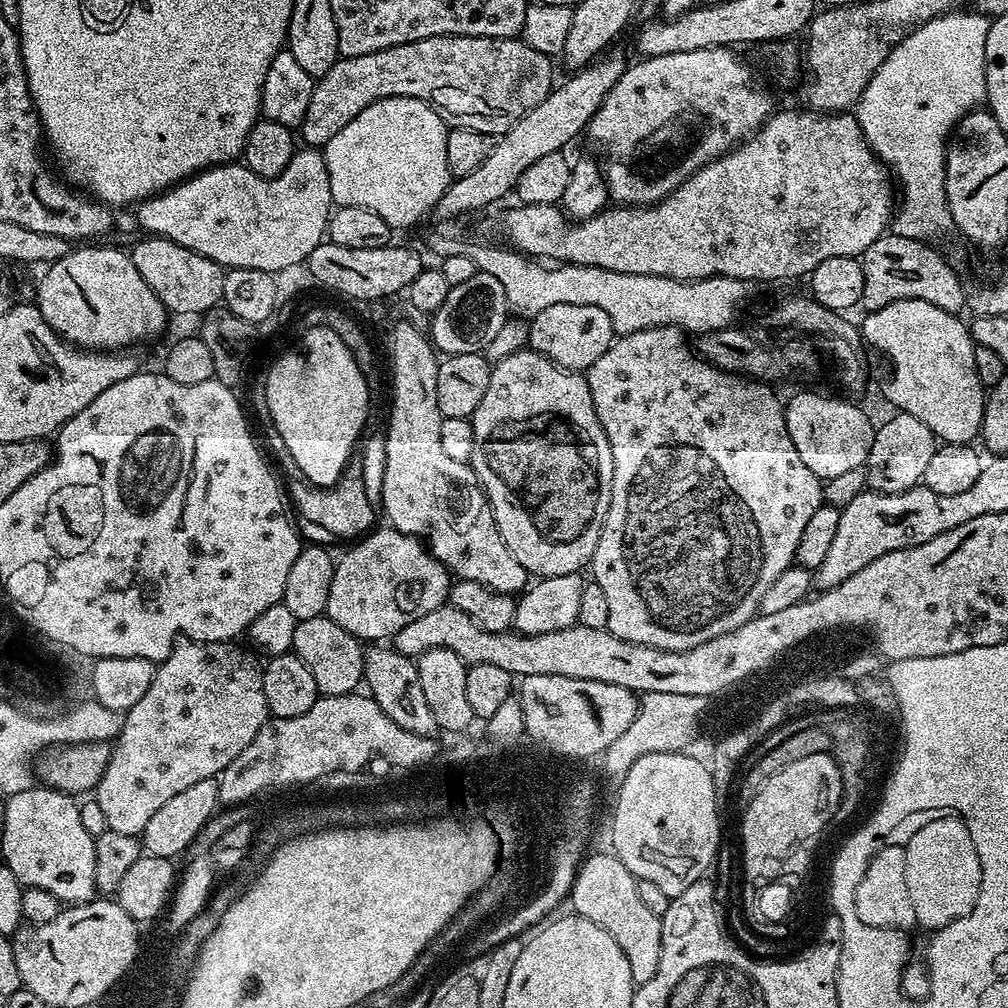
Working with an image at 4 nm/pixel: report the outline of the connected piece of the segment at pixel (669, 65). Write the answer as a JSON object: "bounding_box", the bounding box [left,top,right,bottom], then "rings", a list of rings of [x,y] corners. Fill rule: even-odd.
{"bounding_box":[586,47,774,206],"rings":[[[731,47],[703,48],[682,54],[662,54],[661,56],[640,58],[637,59],[637,64],[629,63],[625,67],[622,78],[618,78],[618,82],[614,82],[610,94],[606,94],[602,106],[598,106],[598,110],[586,129],[586,136],[592,139],[592,144],[596,147],[597,154],[595,153],[595,155],[602,161],[602,171],[608,195],[617,205],[647,206],[665,200],[674,190],[678,190],[678,186],[682,186],[682,182],[689,180],[699,168],[706,166],[711,160],[718,159],[719,156],[725,156],[731,148],[735,148],[737,144],[751,136],[756,129],[762,127],[765,120],[772,115],[774,105],[772,105],[771,94],[766,89],[759,88],[752,81],[751,66],[736,52],[739,51],[733,50]]]}

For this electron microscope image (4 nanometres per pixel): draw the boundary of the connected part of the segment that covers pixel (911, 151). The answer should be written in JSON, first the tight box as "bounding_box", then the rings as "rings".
{"bounding_box":[854,10,992,241],"rings":[[[953,10],[945,12],[943,16],[936,16],[932,20],[927,20],[925,24],[917,24],[907,36],[901,38],[899,44],[895,44],[890,50],[890,54],[886,58],[886,62],[882,62],[882,66],[878,66],[878,70],[874,74],[874,78],[870,78],[870,82],[866,86],[864,93],[860,95],[860,99],[854,105],[854,115],[856,121],[864,120],[862,132],[866,138],[868,145],[874,151],[878,148],[892,148],[892,161],[888,163],[889,169],[894,173],[895,179],[898,181],[898,188],[904,191],[904,197],[899,197],[898,207],[895,209],[890,225],[891,231],[902,238],[914,238],[915,240],[931,241],[931,236],[936,236],[940,232],[940,228],[953,227],[952,215],[948,209],[948,199],[946,198],[946,158],[948,157],[948,141],[952,135],[952,129],[955,128],[959,120],[966,113],[979,109],[981,105],[987,101],[988,91],[986,90],[986,36],[990,34],[990,26],[992,20],[985,16],[982,12],[969,10],[969,12],[960,12],[961,10]]]}

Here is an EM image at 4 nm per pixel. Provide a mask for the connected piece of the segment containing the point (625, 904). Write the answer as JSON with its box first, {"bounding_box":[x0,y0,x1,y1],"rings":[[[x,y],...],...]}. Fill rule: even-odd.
{"bounding_box":[571,852,662,986],"rings":[[[600,852],[597,856],[589,855],[581,864],[571,890],[571,911],[577,916],[594,922],[594,926],[602,926],[602,930],[606,930],[606,934],[610,934],[610,938],[614,938],[614,942],[622,946],[622,954],[626,954],[626,962],[630,962],[632,983],[639,986],[650,982],[650,978],[654,978],[654,970],[658,970],[658,954],[662,954],[660,917],[655,916],[640,900],[637,879],[632,875],[632,871],[616,855],[605,852]]]}

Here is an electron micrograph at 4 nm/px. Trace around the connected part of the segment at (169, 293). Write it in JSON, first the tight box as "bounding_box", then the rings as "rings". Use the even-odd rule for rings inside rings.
{"bounding_box":[130,234,225,317],"rings":[[[148,234],[143,238],[145,240],[130,248],[134,267],[142,274],[146,286],[158,294],[169,313],[199,317],[223,301],[225,269],[221,264],[198,254],[193,248],[178,246],[178,242],[170,242],[165,236]]]}

